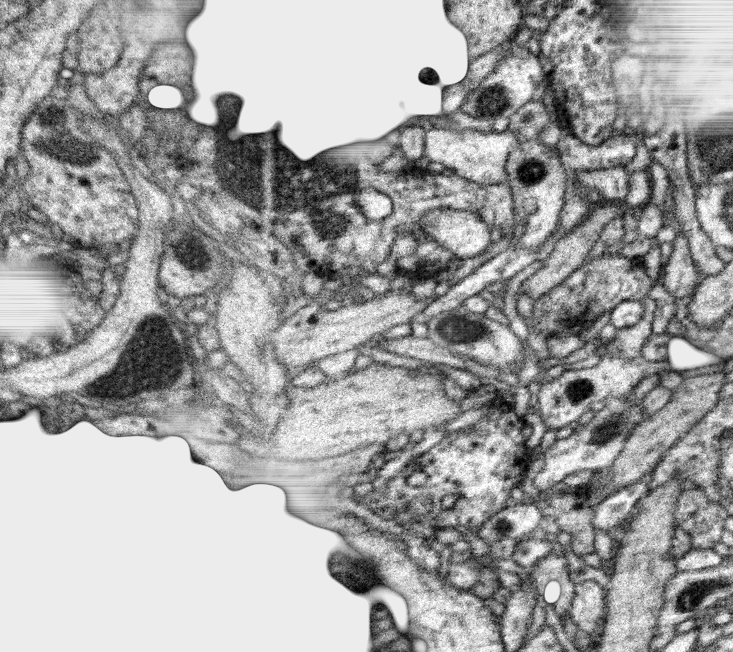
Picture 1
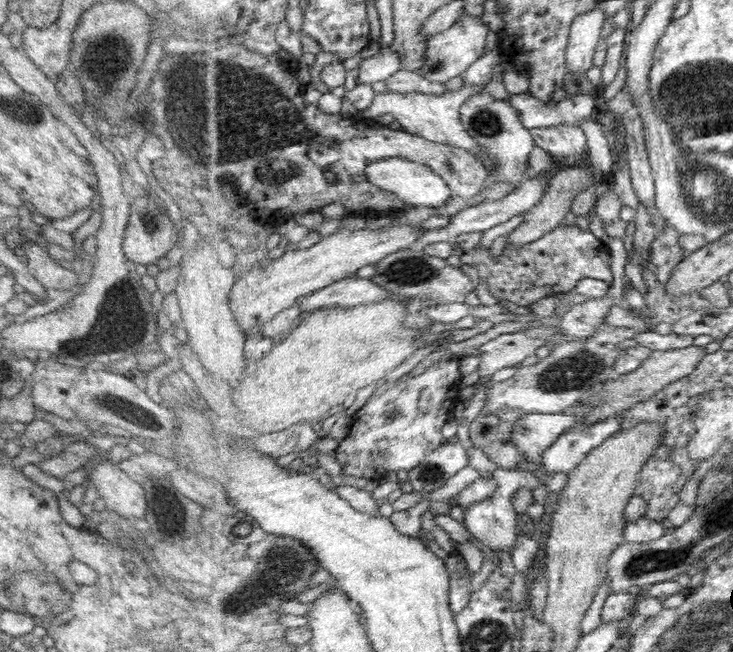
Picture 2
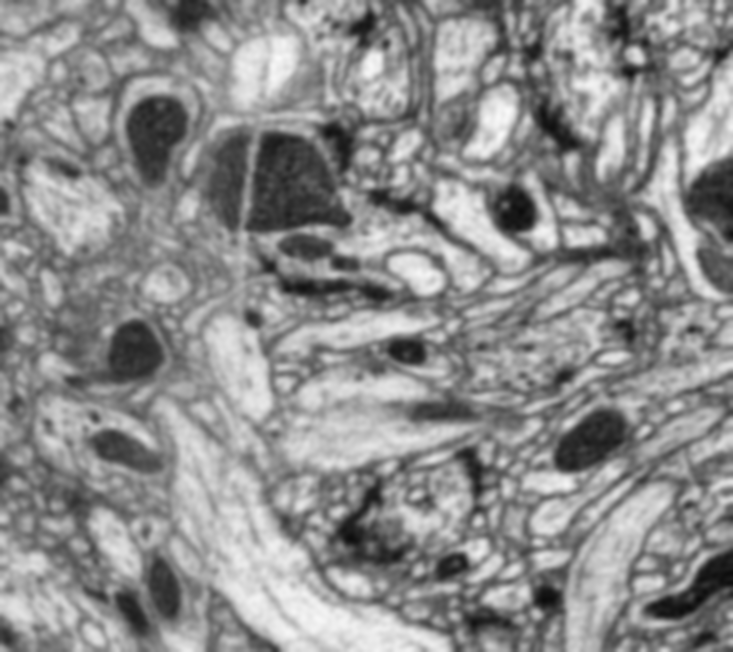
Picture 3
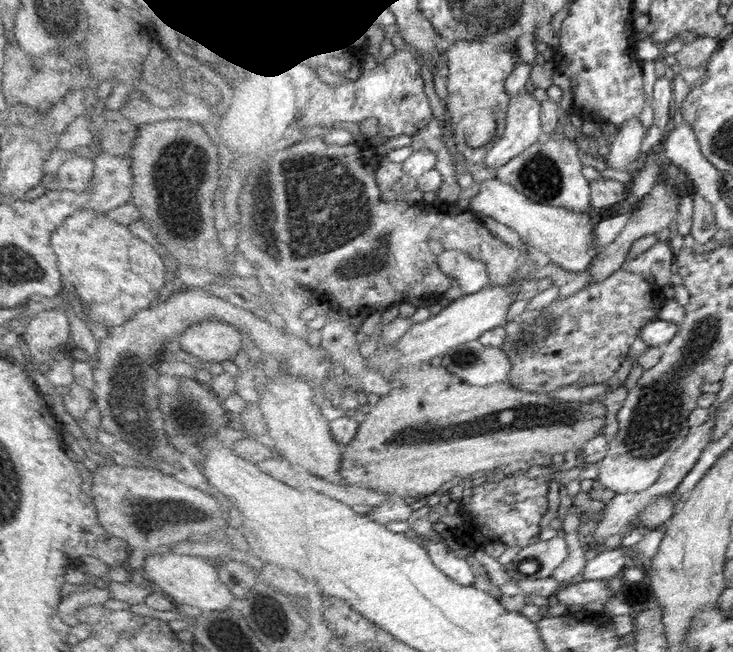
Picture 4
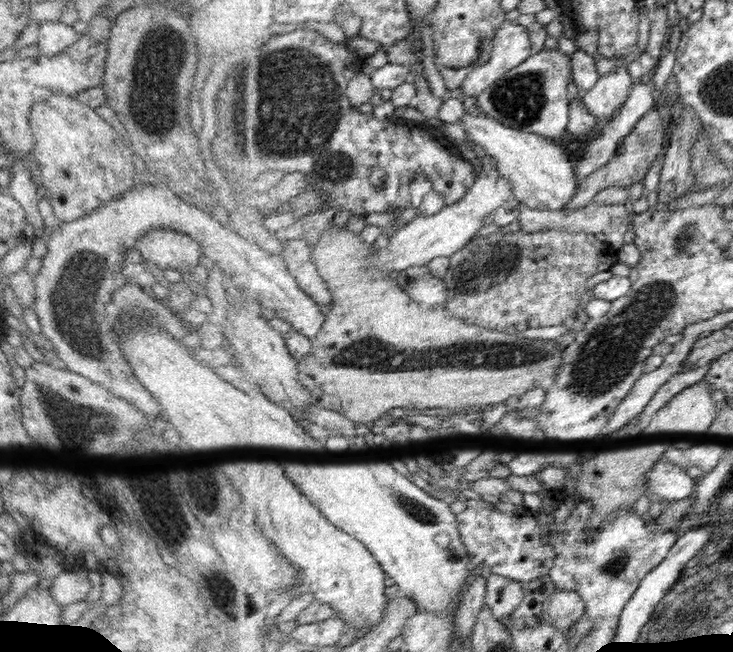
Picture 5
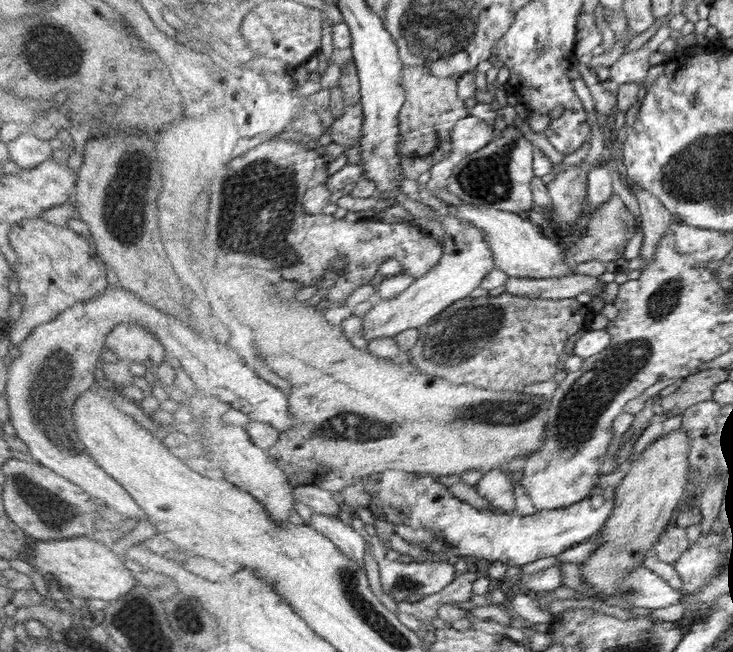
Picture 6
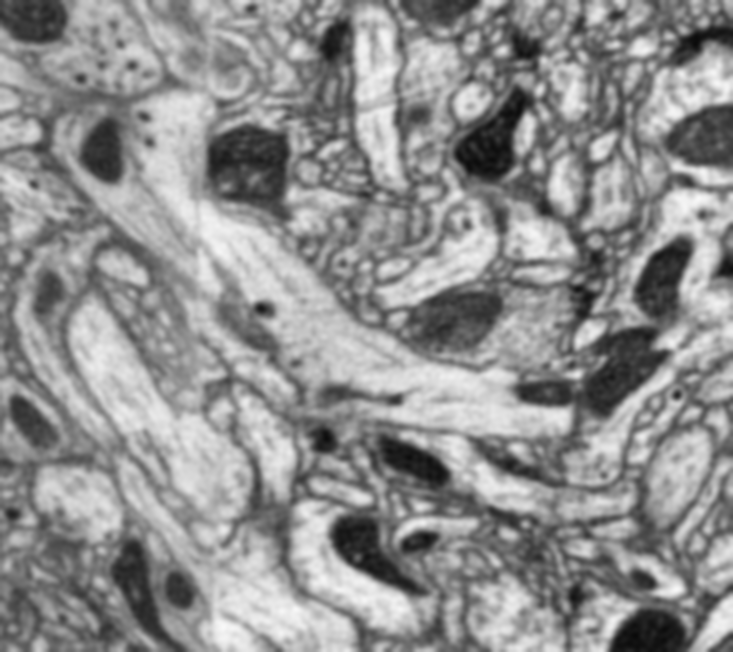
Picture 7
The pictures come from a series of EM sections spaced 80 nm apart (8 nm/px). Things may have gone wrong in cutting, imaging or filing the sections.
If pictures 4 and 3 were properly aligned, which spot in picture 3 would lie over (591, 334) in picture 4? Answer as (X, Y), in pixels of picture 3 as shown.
(540, 352)

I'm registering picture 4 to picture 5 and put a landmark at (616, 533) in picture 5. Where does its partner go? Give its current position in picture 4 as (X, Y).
(702, 620)

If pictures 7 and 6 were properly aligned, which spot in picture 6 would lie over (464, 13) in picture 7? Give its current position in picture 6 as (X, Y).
(460, 54)

